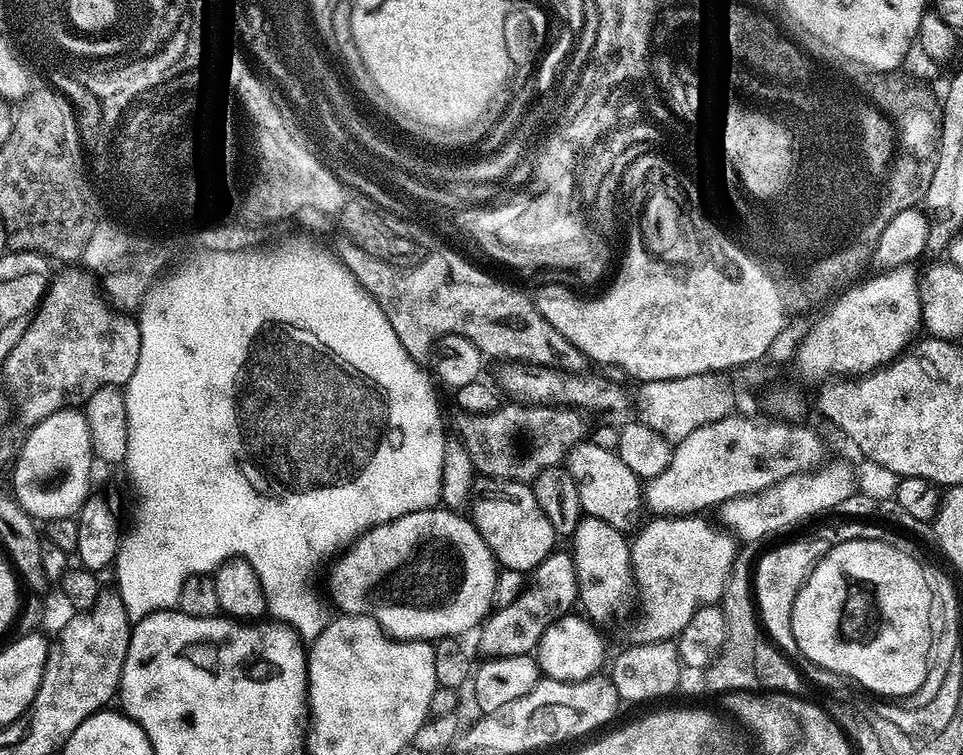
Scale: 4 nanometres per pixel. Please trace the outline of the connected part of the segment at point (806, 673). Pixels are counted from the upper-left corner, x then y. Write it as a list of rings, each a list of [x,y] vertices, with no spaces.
[[[815,538],[792,540],[789,544],[780,544],[777,548],[770,549],[768,553],[764,552],[755,561],[754,575],[750,580],[751,587],[758,593],[758,620],[768,640],[775,644],[784,655],[795,658],[795,665],[808,682],[818,682],[826,673],[823,668],[819,668],[817,664],[800,655],[798,642],[794,642],[792,633],[792,603],[800,587],[804,585],[804,579],[812,573],[817,560],[821,560],[827,554],[829,547],[830,545],[824,540]]]

